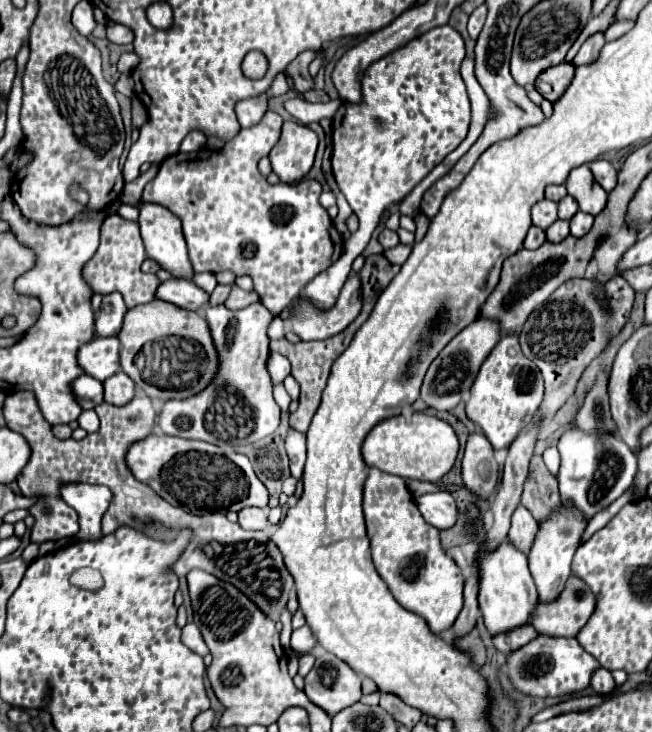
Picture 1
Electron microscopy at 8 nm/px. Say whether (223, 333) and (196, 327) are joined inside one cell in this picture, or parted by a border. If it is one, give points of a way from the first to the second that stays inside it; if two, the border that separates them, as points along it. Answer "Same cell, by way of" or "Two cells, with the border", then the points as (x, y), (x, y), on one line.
Two cells, with the border (209, 386), (215, 382), (215, 378), (219, 374), (220, 358), (219, 351), (215, 346), (215, 339), (212, 337), (212, 332), (203, 313)

